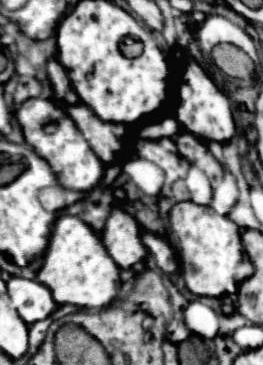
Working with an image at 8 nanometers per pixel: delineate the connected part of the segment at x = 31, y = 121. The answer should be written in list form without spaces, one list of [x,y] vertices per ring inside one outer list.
[[[28,98],[18,110],[16,110],[16,120],[22,128],[22,134],[26,142],[34,148],[38,156],[42,156],[52,172],[56,174],[58,182],[64,188],[78,190],[78,192],[92,192],[102,176],[104,176],[104,162],[96,158],[88,142],[84,142],[84,136],[72,122],[72,118],[50,98]]]

